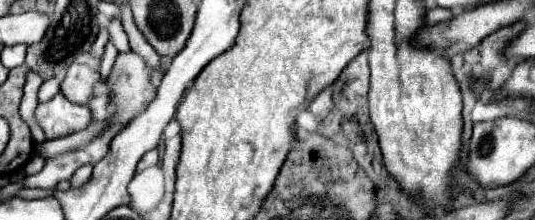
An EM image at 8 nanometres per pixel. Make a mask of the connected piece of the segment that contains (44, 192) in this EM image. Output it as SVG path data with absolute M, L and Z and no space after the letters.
M29 188L21 190L21 192L17 194L17 196L27 200L40 199L53 196L55 190L56 188L53 189Z

